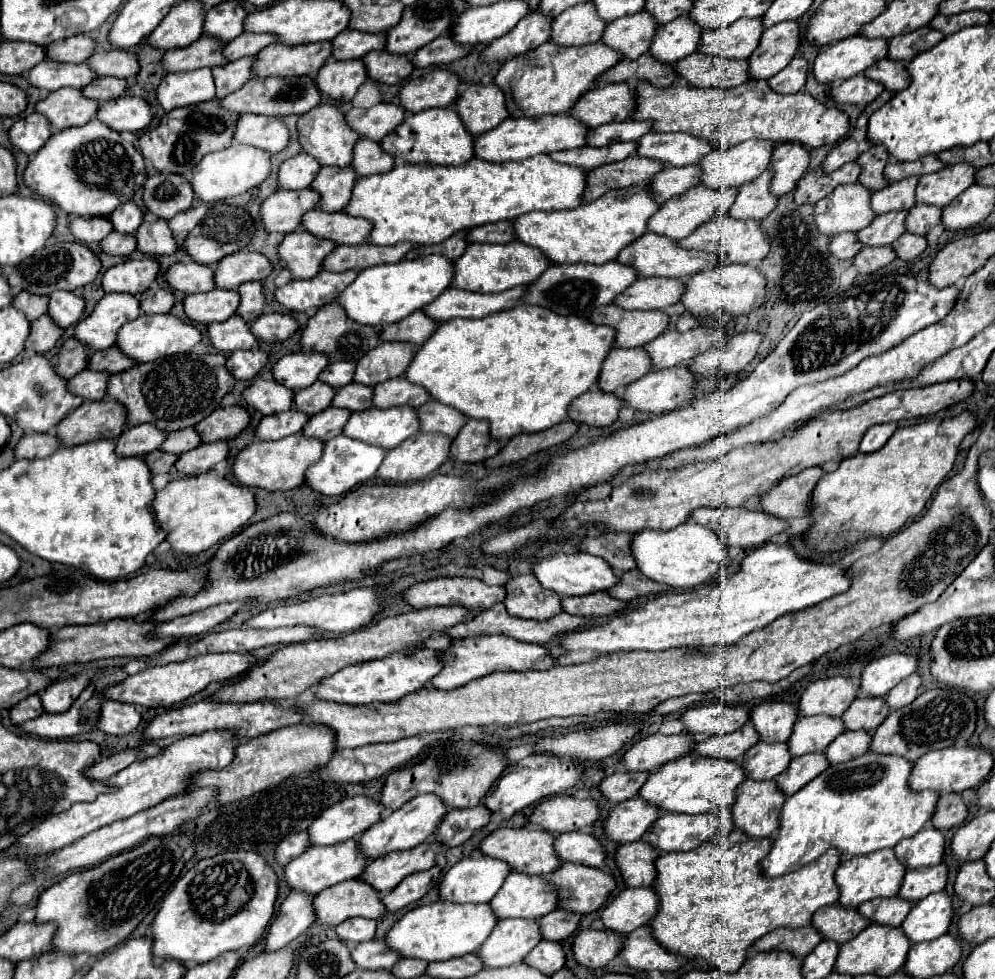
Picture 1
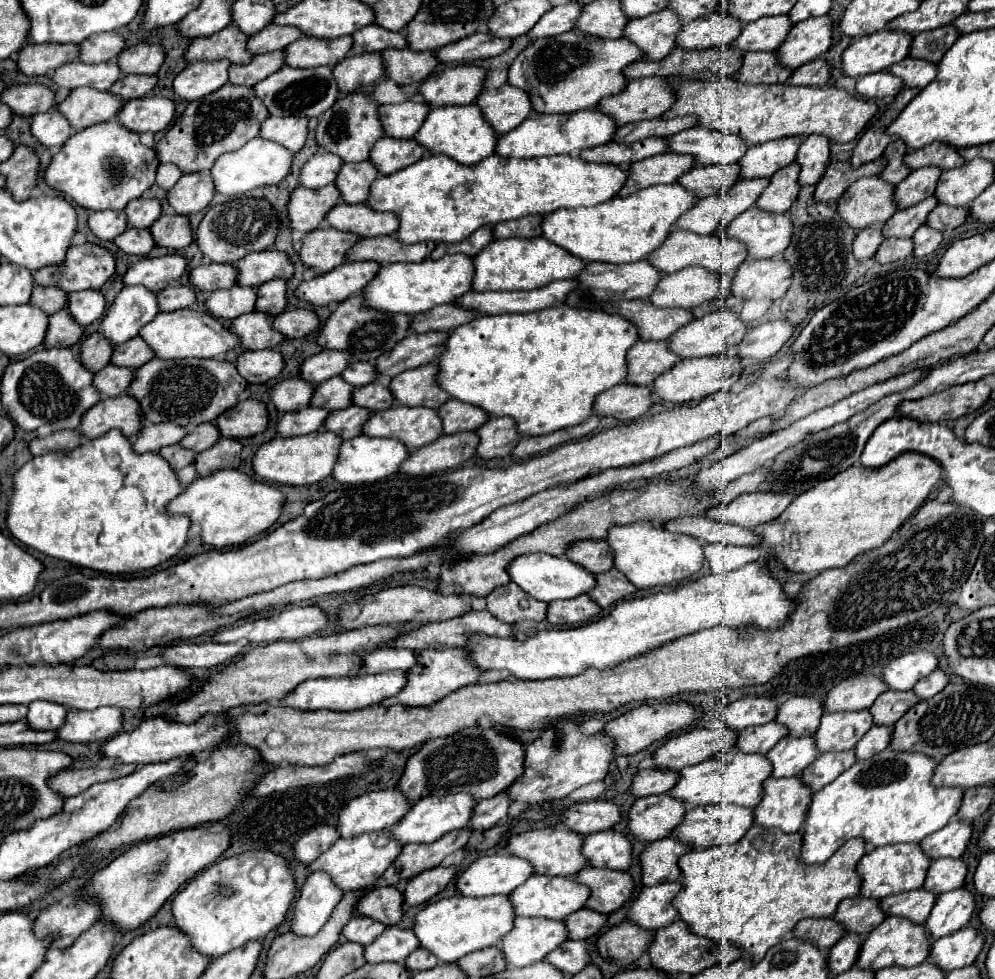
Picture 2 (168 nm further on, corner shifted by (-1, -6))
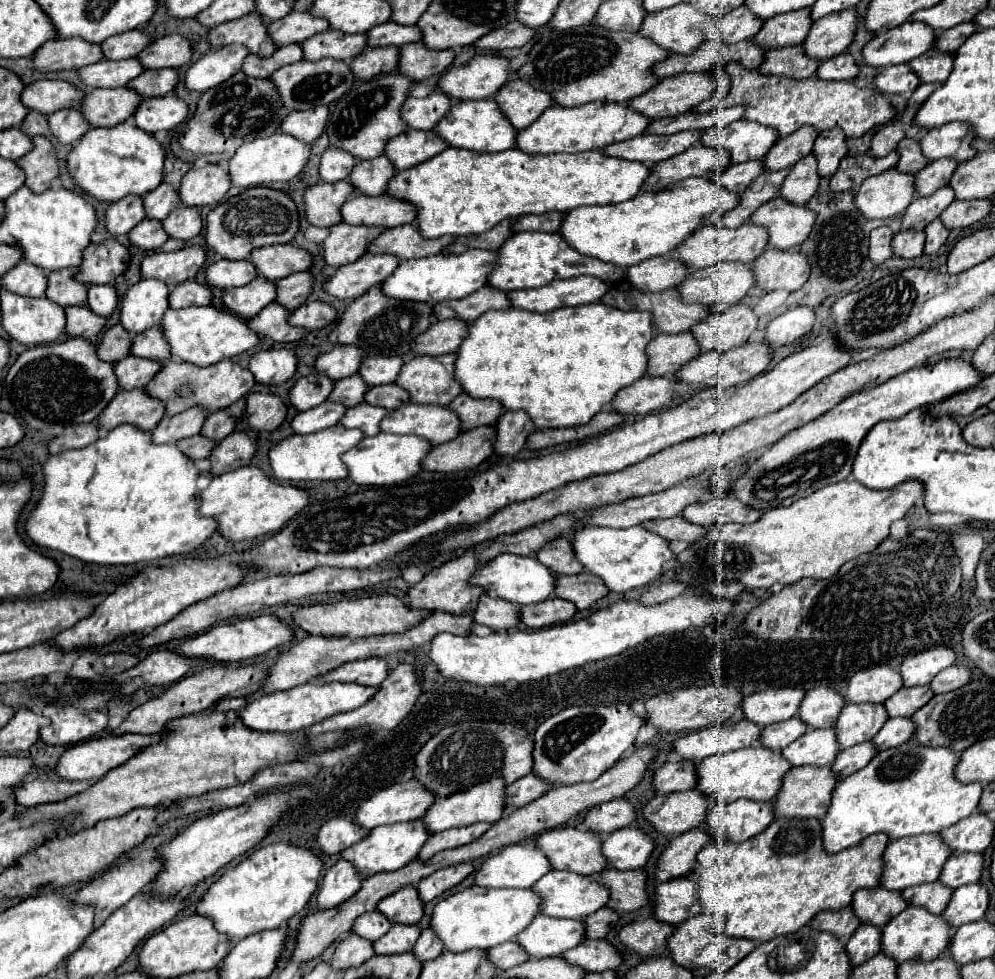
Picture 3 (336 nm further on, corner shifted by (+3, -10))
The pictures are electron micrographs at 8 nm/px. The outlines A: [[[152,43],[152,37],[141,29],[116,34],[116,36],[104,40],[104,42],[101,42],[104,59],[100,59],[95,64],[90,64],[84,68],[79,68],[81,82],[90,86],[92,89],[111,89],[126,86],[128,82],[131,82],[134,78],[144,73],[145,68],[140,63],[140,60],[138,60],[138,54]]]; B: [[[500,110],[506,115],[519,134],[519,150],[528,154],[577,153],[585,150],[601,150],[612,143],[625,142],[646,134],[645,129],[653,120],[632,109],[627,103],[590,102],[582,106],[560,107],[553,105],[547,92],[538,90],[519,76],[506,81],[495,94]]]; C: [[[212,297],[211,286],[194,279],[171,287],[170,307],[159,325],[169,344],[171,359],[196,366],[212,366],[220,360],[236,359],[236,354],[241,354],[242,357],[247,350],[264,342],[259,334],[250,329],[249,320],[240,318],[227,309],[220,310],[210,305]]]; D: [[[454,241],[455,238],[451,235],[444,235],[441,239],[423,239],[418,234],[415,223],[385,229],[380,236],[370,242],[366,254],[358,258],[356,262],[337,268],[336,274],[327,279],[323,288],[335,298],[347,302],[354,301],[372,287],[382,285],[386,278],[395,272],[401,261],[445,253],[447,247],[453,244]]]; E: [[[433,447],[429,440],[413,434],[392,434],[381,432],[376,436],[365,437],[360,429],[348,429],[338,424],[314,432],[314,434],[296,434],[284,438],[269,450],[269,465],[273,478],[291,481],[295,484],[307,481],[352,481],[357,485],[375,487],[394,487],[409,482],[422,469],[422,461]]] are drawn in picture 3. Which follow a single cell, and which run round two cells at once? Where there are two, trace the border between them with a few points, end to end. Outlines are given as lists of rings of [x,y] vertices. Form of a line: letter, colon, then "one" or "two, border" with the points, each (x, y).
A: two, border (137, 57), (116, 60), (104, 59)
B: two, border (553, 105), (550, 105), (525, 128), (518, 130)
C: two, border (209, 305), (190, 305), (183, 308), (170, 307)
D: two, border (367, 251), (372, 253), (389, 253), (401, 260)
E: two, border (365, 437), (341, 456), (342, 462), (348, 470), (348, 480)

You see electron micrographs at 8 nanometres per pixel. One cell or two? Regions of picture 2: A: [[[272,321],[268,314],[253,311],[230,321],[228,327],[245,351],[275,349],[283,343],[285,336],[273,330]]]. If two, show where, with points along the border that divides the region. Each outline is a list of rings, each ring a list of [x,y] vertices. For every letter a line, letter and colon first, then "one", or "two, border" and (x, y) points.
A: one

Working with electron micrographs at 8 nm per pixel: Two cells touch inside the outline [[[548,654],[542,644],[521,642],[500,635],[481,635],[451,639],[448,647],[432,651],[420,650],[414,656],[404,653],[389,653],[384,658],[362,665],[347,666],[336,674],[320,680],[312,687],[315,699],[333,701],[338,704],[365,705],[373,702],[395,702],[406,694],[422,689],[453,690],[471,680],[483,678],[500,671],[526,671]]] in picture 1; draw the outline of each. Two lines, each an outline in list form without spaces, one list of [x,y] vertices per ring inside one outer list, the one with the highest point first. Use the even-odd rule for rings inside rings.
[[[481,635],[460,639],[451,639],[448,647],[435,651],[440,662],[439,674],[427,683],[428,689],[453,690],[471,680],[483,678],[500,671],[526,671],[532,669],[534,663],[548,654],[548,649],[542,644],[521,642],[519,640],[500,635]]]
[[[425,649],[414,656],[405,656],[404,653],[389,653],[384,658],[362,665],[347,666],[336,674],[320,680],[316,687],[312,687],[315,699],[333,701],[338,704],[365,705],[373,702],[395,702],[406,694],[414,693],[427,688],[427,683],[441,669],[435,651]]]

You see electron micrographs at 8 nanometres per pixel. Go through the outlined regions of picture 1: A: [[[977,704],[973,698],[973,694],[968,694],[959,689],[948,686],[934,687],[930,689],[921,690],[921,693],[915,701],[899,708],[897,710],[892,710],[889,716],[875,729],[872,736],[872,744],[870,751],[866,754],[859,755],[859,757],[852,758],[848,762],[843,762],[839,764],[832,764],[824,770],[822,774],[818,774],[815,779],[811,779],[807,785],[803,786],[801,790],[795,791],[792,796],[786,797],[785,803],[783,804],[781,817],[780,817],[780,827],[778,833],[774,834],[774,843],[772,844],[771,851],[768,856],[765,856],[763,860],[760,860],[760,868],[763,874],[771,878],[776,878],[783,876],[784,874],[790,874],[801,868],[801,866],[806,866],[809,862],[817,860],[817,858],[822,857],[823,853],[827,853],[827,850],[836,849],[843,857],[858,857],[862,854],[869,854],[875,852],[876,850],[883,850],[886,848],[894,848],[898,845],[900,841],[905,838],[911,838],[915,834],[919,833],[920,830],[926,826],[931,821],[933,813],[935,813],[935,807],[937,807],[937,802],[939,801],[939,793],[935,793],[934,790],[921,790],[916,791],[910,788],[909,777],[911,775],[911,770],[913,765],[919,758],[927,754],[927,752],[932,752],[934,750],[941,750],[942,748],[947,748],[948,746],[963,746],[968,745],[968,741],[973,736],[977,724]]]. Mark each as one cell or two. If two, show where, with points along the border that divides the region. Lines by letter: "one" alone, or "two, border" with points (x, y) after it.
A: two, border (870, 751), (901, 755), (914, 762)

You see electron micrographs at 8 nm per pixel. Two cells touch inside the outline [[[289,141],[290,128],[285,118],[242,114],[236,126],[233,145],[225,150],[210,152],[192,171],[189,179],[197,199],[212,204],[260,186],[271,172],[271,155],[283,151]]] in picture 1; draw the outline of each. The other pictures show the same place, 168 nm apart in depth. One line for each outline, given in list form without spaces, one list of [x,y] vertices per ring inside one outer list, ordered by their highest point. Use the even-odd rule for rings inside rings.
[[[242,114],[234,134],[234,143],[256,146],[272,155],[283,151],[289,141],[285,118],[267,115]]]
[[[233,143],[225,150],[210,152],[202,158],[199,165],[192,171],[192,177],[189,178],[197,199],[212,204],[226,201],[227,198],[242,195],[244,192],[260,186],[271,172],[271,155],[267,150],[244,143]]]

